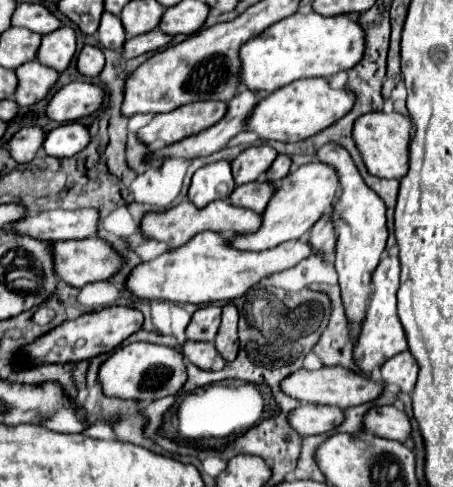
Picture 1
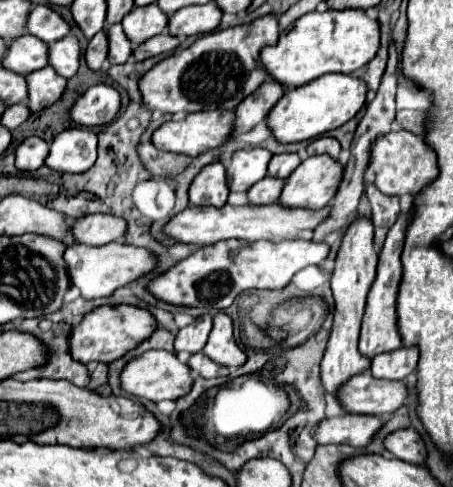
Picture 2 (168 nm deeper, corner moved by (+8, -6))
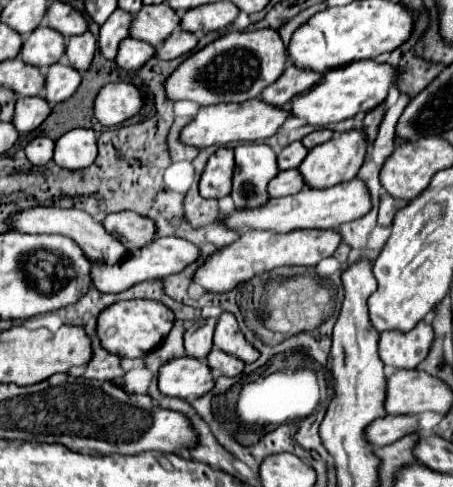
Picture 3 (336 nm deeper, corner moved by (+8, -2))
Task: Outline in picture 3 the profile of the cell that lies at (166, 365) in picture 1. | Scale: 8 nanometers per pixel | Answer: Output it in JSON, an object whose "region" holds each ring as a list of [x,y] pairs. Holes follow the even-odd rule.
{"region":[[[176,358],[166,362],[158,374],[158,388],[166,396],[194,400],[208,394],[216,384],[212,368],[198,358]]]}

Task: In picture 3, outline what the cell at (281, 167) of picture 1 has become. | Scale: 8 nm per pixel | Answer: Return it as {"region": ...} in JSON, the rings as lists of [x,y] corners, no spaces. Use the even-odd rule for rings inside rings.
{"region":[[[292,142],[290,146],[286,146],[280,154],[278,154],[278,168],[280,170],[290,170],[290,168],[298,168],[302,164],[302,160],[306,158],[308,150],[304,148],[302,142]]]}

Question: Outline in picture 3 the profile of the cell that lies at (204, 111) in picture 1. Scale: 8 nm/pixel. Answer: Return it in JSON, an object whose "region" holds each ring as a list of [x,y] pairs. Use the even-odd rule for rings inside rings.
{"region":[[[260,98],[242,102],[242,104],[216,104],[216,106],[204,106],[196,114],[196,118],[182,130],[180,138],[184,144],[196,146],[196,148],[206,148],[206,146],[224,146],[228,142],[254,142],[254,140],[264,140],[270,138],[278,132],[278,128],[286,122],[290,112],[280,110],[276,106],[268,106]]]}

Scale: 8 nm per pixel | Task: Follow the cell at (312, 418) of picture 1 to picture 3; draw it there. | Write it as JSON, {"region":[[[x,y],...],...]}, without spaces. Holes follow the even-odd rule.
{"region":[[[386,416],[380,420],[374,420],[368,430],[366,430],[366,438],[370,440],[370,444],[374,446],[386,446],[392,444],[396,440],[400,440],[406,434],[416,432],[418,426],[418,418],[416,416]]]}

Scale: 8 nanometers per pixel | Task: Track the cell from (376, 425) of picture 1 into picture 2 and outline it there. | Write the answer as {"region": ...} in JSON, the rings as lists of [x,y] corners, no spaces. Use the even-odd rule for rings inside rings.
{"region":[[[400,428],[384,438],[384,448],[396,458],[412,464],[422,464],[426,458],[424,442],[414,428]]]}

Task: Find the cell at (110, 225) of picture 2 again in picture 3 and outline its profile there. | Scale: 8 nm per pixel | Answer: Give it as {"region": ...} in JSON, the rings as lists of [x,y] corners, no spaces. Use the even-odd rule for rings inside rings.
{"region":[[[114,212],[104,220],[104,228],[120,238],[120,242],[130,250],[140,250],[156,238],[156,224],[136,212]]]}

